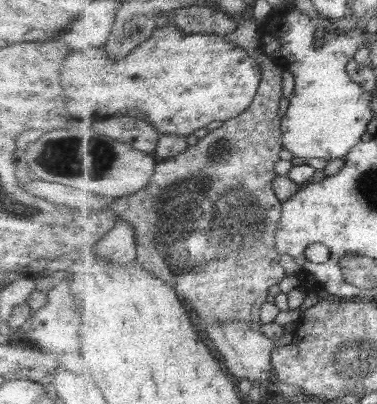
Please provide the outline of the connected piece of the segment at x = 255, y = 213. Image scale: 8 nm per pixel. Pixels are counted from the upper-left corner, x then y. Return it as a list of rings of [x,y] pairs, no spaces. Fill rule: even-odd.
[[[246,19],[246,20],[242,20],[242,22],[241,22],[241,23],[240,23],[240,24],[239,24],[239,25],[238,25],[238,27],[237,27],[237,29],[236,29],[236,30],[235,30],[235,31],[234,31],[234,32],[232,32],[232,34],[228,34],[228,35],[226,35],[226,37],[228,37],[228,39],[230,39],[230,41],[232,41],[232,43],[236,43],[236,45],[240,45],[240,47],[242,47],[242,48],[244,48],[244,49],[246,49],[246,51],[248,51],[248,53],[250,53],[250,55],[252,55],[252,56],[254,56],[254,59],[256,59],[256,60],[258,60],[258,63],[260,63],[260,67],[262,67],[262,80],[261,80],[261,84],[260,84],[260,87],[259,87],[259,88],[258,88],[258,93],[257,93],[257,96],[256,96],[256,97],[255,97],[255,100],[254,100],[254,101],[253,101],[253,104],[252,104],[252,105],[251,105],[251,106],[250,106],[250,107],[248,107],[248,108],[247,108],[247,110],[246,110],[246,111],[244,111],[244,112],[242,112],[242,114],[241,114],[241,115],[238,115],[238,116],[237,116],[237,117],[236,117],[236,118],[233,118],[233,119],[232,119],[232,120],[229,120],[229,121],[226,121],[226,122],[224,122],[224,123],[223,123],[223,124],[222,124],[222,126],[220,126],[220,127],[218,127],[218,128],[216,128],[216,129],[214,129],[214,130],[212,130],[212,131],[209,131],[209,132],[208,132],[208,133],[207,133],[207,135],[206,135],[206,136],[204,136],[204,137],[202,137],[202,138],[201,138],[201,139],[199,139],[199,140],[198,140],[198,142],[197,142],[197,143],[196,143],[196,144],[194,144],[194,145],[190,145],[190,146],[189,146],[189,147],[188,147],[188,149],[186,149],[186,152],[182,152],[182,154],[178,154],[178,156],[174,156],[174,157],[172,157],[172,158],[170,158],[170,159],[164,159],[164,160],[161,160],[161,159],[160,159],[160,160],[158,160],[158,162],[157,162],[157,168],[156,168],[156,171],[155,171],[155,173],[154,173],[154,176],[153,176],[153,178],[152,178],[152,185],[151,185],[151,186],[146,186],[146,188],[144,188],[144,189],[142,189],[142,190],[141,190],[141,191],[138,191],[138,192],[136,192],[136,193],[134,193],[134,194],[131,194],[131,195],[130,195],[130,196],[123,196],[123,197],[120,197],[120,198],[117,198],[117,199],[115,199],[115,200],[112,200],[112,202],[111,202],[111,208],[112,208],[112,209],[113,209],[113,210],[114,210],[114,211],[115,211],[115,212],[116,212],[116,213],[117,213],[117,214],[118,214],[118,215],[119,215],[119,218],[122,218],[122,220],[126,220],[126,222],[130,222],[130,224],[132,224],[132,226],[134,226],[134,228],[136,228],[136,242],[137,242],[137,246],[138,246],[138,254],[137,254],[137,260],[136,260],[136,261],[137,261],[137,262],[140,262],[140,264],[142,264],[142,266],[144,266],[144,268],[146,268],[146,270],[150,270],[150,272],[152,272],[152,256],[154,256],[154,248],[156,248],[156,250],[160,250],[160,252],[162,252],[162,256],[164,256],[164,260],[166,260],[166,262],[164,262],[164,266],[162,266],[162,264],[160,264],[160,262],[162,262],[162,260],[160,260],[160,258],[158,258],[158,272],[152,272],[152,274],[154,274],[154,276],[158,276],[158,278],[166,278],[166,280],[170,280],[170,284],[172,284],[172,287],[173,287],[173,288],[178,288],[178,292],[177,292],[177,294],[180,294],[180,295],[181,295],[181,296],[184,296],[184,299],[186,299],[186,298],[188,298],[188,301],[189,301],[189,303],[190,303],[190,305],[191,305],[191,306],[194,306],[194,308],[193,308],[193,309],[194,309],[194,310],[195,310],[195,311],[196,311],[196,315],[197,315],[197,316],[198,316],[198,317],[199,317],[199,318],[200,318],[200,319],[201,319],[201,321],[203,321],[203,320],[206,320],[206,321],[207,321],[207,322],[209,322],[209,323],[211,323],[211,322],[218,322],[218,321],[222,321],[222,322],[226,322],[226,321],[228,321],[228,320],[242,320],[242,321],[243,321],[243,322],[257,322],[257,325],[259,325],[259,324],[262,324],[262,322],[261,322],[261,319],[260,319],[260,318],[259,318],[259,317],[260,317],[260,316],[261,316],[261,309],[262,309],[262,306],[263,306],[263,305],[264,305],[264,304],[265,304],[265,303],[266,303],[266,296],[268,296],[268,292],[270,292],[270,288],[272,288],[272,286],[276,286],[276,284],[277,284],[277,285],[279,285],[279,284],[280,284],[280,283],[281,283],[281,282],[282,282],[282,281],[283,281],[283,280],[284,280],[284,279],[285,279],[285,278],[286,278],[286,277],[287,277],[287,276],[288,276],[288,274],[287,274],[287,275],[286,275],[286,270],[285,270],[285,269],[284,269],[284,268],[283,268],[283,267],[282,267],[282,266],[280,266],[280,262],[278,262],[278,258],[280,258],[280,252],[278,252],[278,248],[276,248],[276,242],[277,242],[277,230],[278,230],[278,225],[280,225],[280,219],[281,219],[281,218],[282,218],[282,211],[283,211],[283,205],[284,205],[284,203],[283,203],[283,202],[282,202],[282,200],[280,200],[280,199],[279,199],[279,198],[278,198],[278,197],[277,197],[277,192],[276,192],[276,191],[275,191],[275,190],[274,190],[274,187],[273,187],[273,180],[274,180],[274,179],[275,179],[275,178],[276,178],[276,177],[277,177],[277,176],[278,176],[278,174],[276,174],[276,172],[274,172],[274,164],[276,164],[276,162],[278,162],[278,160],[280,160],[280,159],[282,159],[282,158],[281,158],[281,152],[282,152],[282,151],[283,151],[283,150],[284,150],[284,148],[285,148],[285,146],[284,146],[284,144],[283,144],[283,140],[282,140],[282,126],[281,126],[281,121],[282,121],[282,120],[283,120],[283,117],[280,117],[280,114],[278,114],[278,110],[280,110],[280,99],[281,99],[281,98],[282,98],[282,97],[281,97],[281,95],[282,95],[282,88],[284,88],[284,84],[282,84],[282,70],[283,70],[283,69],[284,69],[284,68],[283,68],[283,67],[280,67],[280,66],[279,66],[279,65],[277,65],[277,64],[276,64],[276,62],[274,62],[274,60],[273,60],[273,59],[272,59],[272,58],[270,58],[270,56],[268,56],[268,55],[267,55],[267,54],[266,54],[266,53],[264,53],[264,52],[263,52],[263,50],[262,50],[262,49],[261,49],[261,47],[262,47],[262,46],[261,46],[261,42],[260,42],[260,38],[261,38],[261,36],[260,36],[260,31],[259,31],[259,28],[258,28],[258,22],[256,22],[256,21],[255,21],[255,20],[254,20],[254,19]],[[196,232],[198,232],[198,270],[194,270],[194,264],[190,264],[190,262],[186,262],[186,254],[188,254],[188,252],[186,252],[186,250],[184,250],[184,248],[182,248],[182,246],[184,246],[184,242],[186,242],[186,238],[188,238],[188,236],[192,236],[192,234],[196,234]]]

